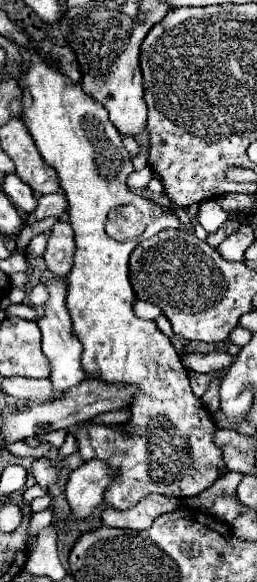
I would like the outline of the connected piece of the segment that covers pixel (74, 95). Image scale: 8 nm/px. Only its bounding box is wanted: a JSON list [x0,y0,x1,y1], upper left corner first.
[19,54,227,510]

